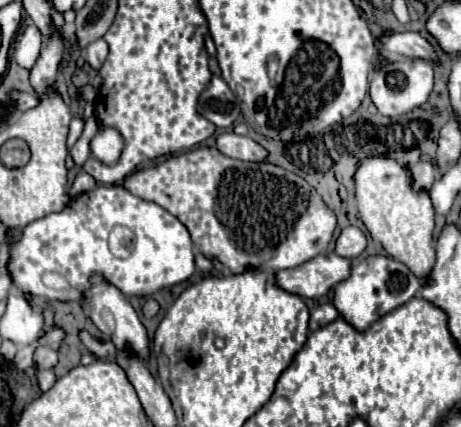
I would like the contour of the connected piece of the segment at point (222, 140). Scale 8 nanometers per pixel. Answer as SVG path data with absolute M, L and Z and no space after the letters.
M233 131L219 133L215 145L223 155L241 161L263 161L267 157L267 151L259 143L255 143L251 137L235 135Z

